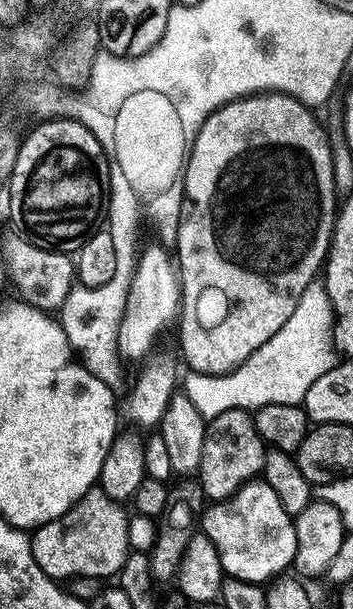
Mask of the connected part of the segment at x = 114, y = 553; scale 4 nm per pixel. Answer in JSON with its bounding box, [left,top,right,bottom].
[30,485,131,581]

